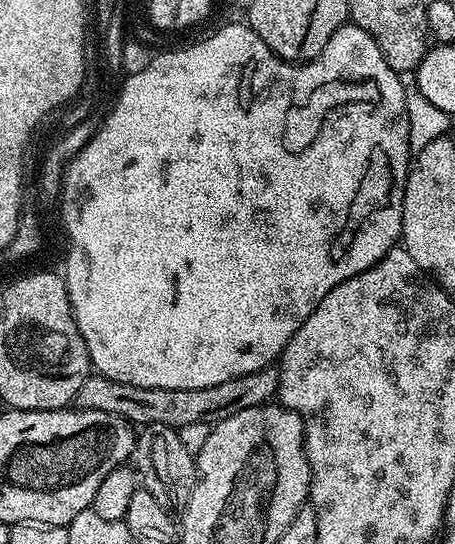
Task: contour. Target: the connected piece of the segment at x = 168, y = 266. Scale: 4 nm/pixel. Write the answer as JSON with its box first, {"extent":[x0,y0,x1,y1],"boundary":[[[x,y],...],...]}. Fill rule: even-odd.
{"extent":[60,22,412,389],"boundary":[[[245,22],[230,23],[219,29],[215,35],[194,43],[191,47],[178,47],[175,51],[166,51],[155,57],[151,63],[139,66],[134,71],[138,79],[130,73],[130,87],[125,87],[122,103],[116,105],[114,119],[106,122],[106,131],[95,133],[91,141],[81,152],[71,159],[65,170],[65,182],[62,184],[60,204],[62,203],[62,223],[66,226],[66,235],[70,238],[70,252],[66,255],[66,292],[70,298],[70,308],[74,314],[76,325],[84,337],[84,345],[90,354],[90,362],[97,374],[108,377],[112,381],[120,381],[128,385],[155,387],[156,389],[208,389],[208,385],[220,385],[220,381],[232,381],[232,377],[240,377],[244,373],[256,373],[260,369],[271,366],[281,356],[288,341],[312,317],[316,305],[336,289],[344,281],[364,273],[372,265],[376,265],[389,253],[402,237],[402,198],[406,192],[406,176],[412,167],[412,152],[409,145],[408,113],[405,111],[405,89],[400,85],[398,72],[392,70],[388,61],[384,61],[384,53],[380,53],[380,45],[364,29],[347,25],[332,33],[332,41],[324,45],[324,49],[308,63],[287,63],[285,59],[274,55],[264,41]]]}

